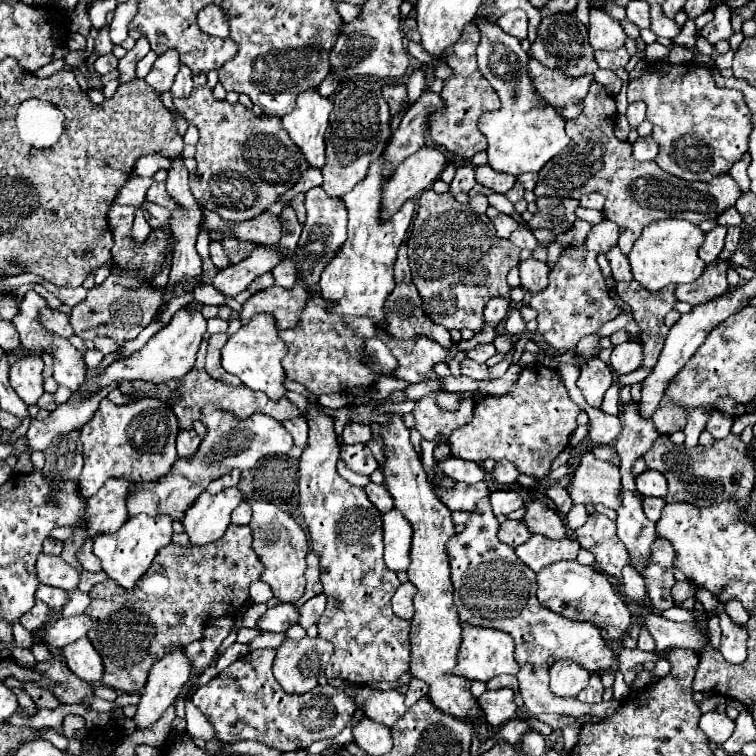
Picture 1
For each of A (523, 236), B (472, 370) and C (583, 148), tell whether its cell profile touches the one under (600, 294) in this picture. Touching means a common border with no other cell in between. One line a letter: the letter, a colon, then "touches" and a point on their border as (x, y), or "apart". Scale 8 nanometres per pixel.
A: apart
B: apart
C: touches (617, 226)

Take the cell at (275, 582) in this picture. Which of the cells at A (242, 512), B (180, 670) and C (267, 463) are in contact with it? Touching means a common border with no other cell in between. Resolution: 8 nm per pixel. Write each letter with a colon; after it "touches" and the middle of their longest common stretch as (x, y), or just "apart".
A: touches (250, 512)
B: apart
C: touches (274, 503)

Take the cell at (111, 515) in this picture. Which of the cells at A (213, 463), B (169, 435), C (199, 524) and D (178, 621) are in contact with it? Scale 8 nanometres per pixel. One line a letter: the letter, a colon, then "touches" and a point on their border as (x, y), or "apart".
A: touches (126, 500)
B: touches (110, 479)
C: apart
D: apart

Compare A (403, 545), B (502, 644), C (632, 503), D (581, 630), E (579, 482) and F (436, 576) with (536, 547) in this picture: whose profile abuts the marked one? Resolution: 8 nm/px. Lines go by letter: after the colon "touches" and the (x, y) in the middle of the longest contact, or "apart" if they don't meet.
A: apart
B: apart
C: apart
D: touches (523, 561)
E: apart
F: apart

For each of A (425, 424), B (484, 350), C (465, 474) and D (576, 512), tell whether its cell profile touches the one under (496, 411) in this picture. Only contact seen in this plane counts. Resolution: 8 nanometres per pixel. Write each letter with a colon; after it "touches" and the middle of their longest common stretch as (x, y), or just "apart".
A: touches (471, 417)
B: apart
C: touches (463, 458)
D: apart

